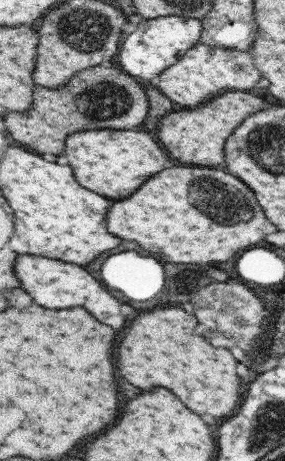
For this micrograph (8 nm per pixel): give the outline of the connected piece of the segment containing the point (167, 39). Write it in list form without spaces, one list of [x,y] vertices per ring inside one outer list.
[[[165,16],[153,19],[138,18],[124,36],[124,44],[116,54],[123,71],[139,81],[155,81],[157,76],[172,66],[188,49],[200,43],[203,26],[195,18]]]

